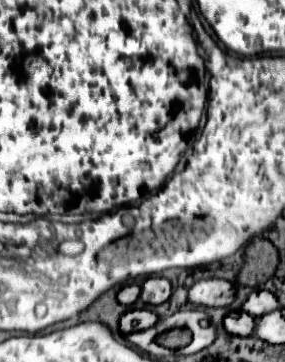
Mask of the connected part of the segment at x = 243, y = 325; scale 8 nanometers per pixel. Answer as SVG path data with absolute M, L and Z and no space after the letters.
M233 311L223 319L223 327L233 335L251 337L255 331L255 319L245 311Z

